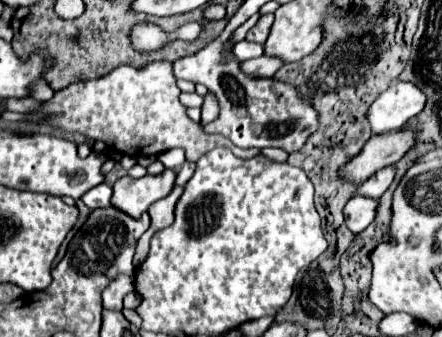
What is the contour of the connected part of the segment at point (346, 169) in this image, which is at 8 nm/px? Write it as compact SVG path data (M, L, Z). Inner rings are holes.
M397 130L389 134L371 136L371 140L367 140L359 156L351 158L351 162L339 168L339 178L353 182L357 186L363 184L377 170L393 166L397 160L401 160L403 154L413 146L415 136L417 134L411 130Z

